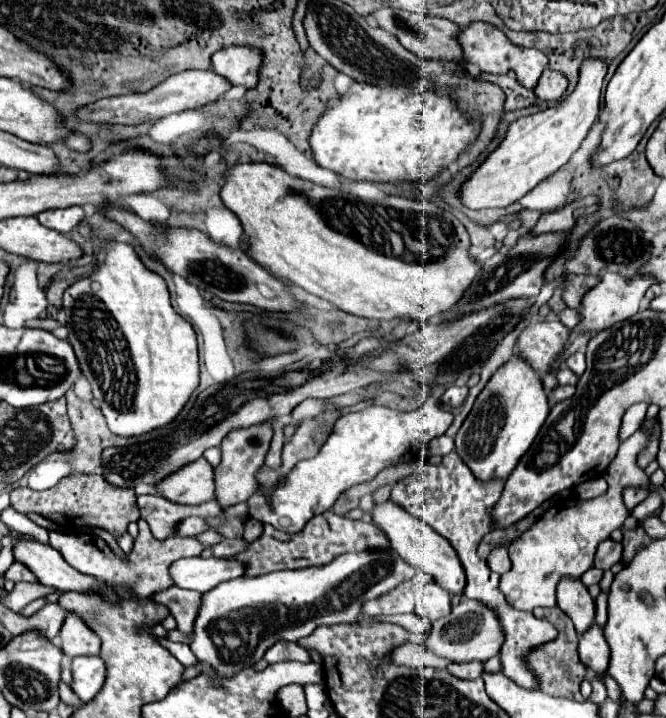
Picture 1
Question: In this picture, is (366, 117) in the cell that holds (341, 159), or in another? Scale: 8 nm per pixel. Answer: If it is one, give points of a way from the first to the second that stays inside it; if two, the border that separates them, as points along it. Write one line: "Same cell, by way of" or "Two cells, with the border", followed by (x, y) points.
Same cell, by way of (362, 139)

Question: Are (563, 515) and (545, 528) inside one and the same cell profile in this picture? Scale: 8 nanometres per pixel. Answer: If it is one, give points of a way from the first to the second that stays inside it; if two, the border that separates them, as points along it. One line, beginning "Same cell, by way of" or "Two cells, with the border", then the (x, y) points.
Same cell, by way of (554, 522)

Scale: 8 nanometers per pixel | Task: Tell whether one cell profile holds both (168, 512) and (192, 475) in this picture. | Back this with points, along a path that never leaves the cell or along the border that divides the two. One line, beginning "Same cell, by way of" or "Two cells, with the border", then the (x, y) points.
Two cells, with the border (156, 494), (175, 504), (189, 506), (198, 506), (203, 504), (203, 502), (215, 499)

